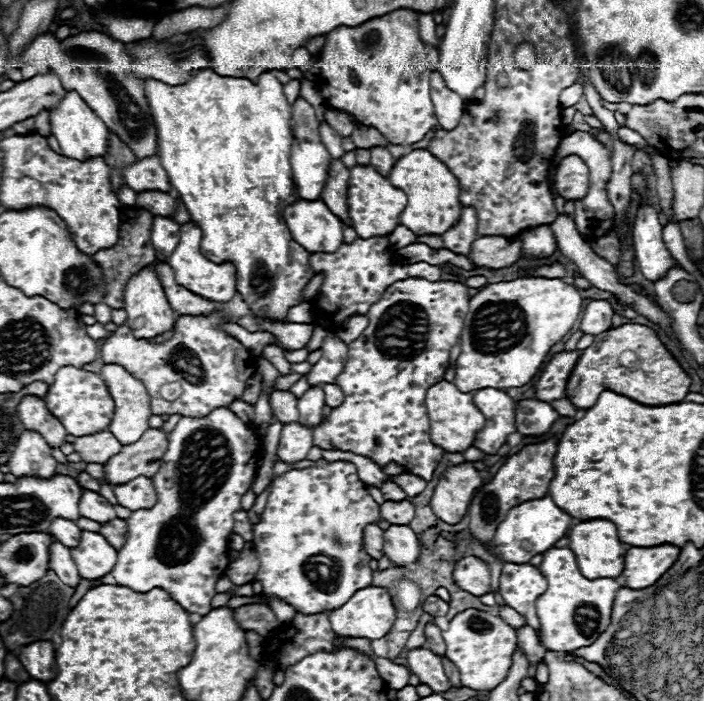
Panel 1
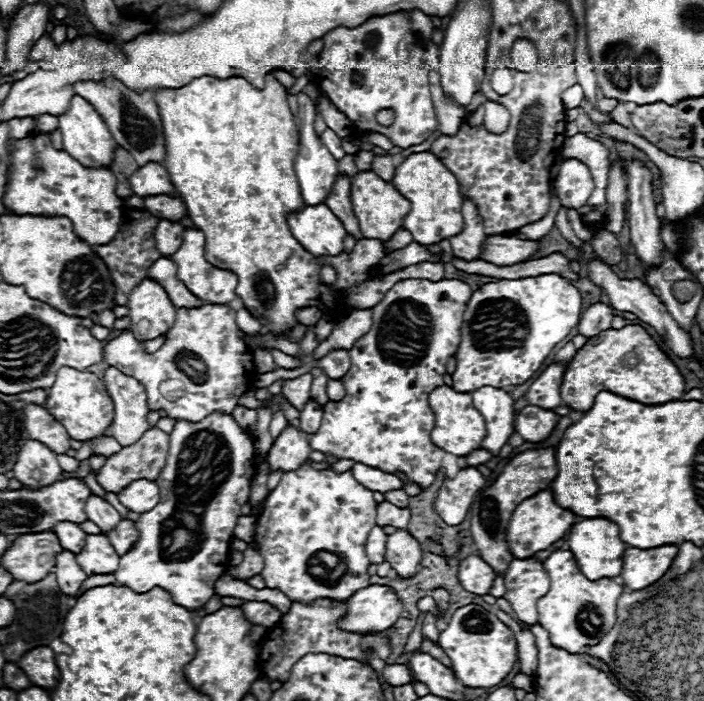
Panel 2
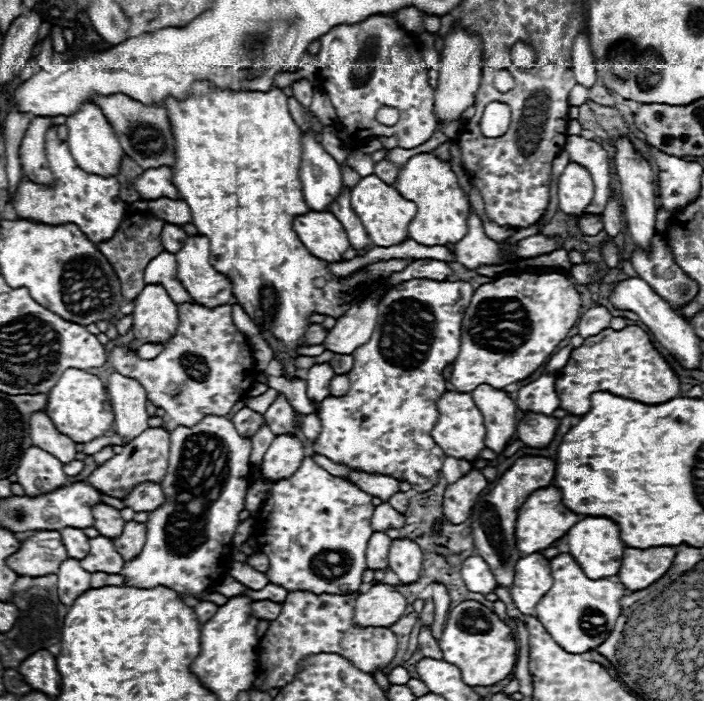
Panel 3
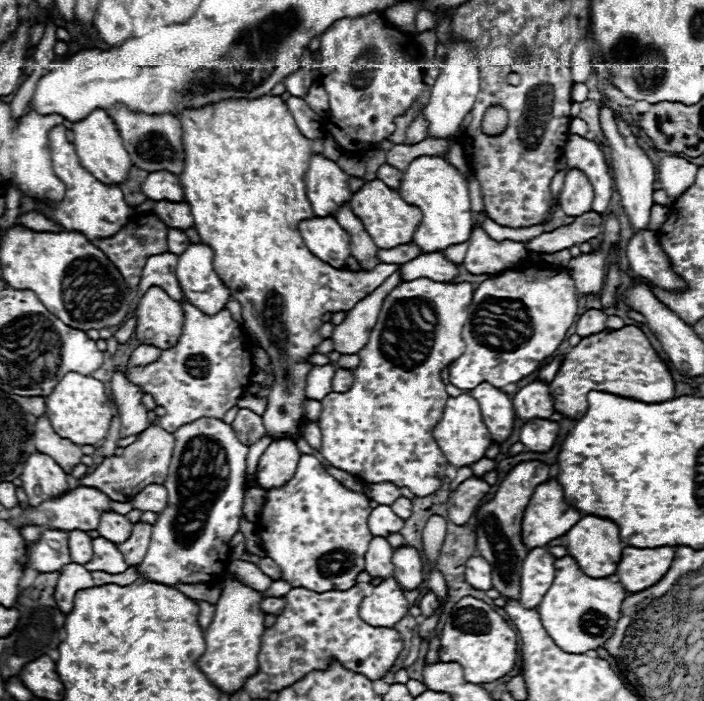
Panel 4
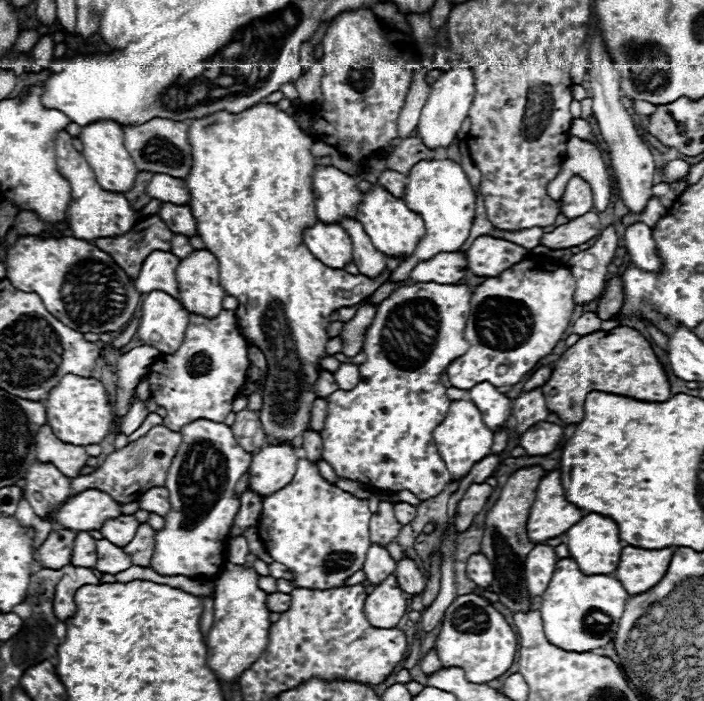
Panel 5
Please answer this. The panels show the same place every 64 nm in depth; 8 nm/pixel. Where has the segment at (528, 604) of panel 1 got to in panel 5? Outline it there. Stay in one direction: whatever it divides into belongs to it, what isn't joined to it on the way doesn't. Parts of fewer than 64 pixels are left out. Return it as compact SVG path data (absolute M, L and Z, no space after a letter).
M534 546L534 550L528 554L526 562L524 562L524 578L526 578L526 588L530 598L542 596L544 590L548 588L556 562L560 558L556 556L552 546Z

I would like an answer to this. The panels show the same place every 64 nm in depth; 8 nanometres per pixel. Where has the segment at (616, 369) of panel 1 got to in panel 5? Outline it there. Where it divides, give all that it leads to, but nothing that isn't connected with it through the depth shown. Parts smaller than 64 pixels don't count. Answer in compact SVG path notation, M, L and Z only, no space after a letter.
M618 326L614 330L600 330L582 336L554 362L552 376L542 386L546 406L550 406L550 412L558 414L566 424L578 424L584 418L584 400L592 390L622 394L644 402L664 402L672 396L670 380L650 342L630 326Z

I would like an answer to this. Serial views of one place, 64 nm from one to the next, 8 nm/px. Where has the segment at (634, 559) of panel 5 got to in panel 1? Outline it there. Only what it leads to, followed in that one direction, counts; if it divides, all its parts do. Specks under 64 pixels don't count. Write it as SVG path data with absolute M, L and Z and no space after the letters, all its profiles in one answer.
M662 544L654 548L630 548L624 554L626 586L632 590L652 586L678 558L680 548L672 544Z

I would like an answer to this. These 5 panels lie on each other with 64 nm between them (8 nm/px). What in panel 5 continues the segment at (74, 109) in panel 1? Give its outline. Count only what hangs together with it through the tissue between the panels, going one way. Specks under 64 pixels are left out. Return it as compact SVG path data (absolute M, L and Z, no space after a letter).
M96 120L96 122L90 122L86 126L80 128L80 134L78 134L78 140L82 142L82 156L86 158L88 166L92 168L98 184L106 190L112 190L112 192L126 192L132 188L134 184L134 176L136 176L136 166L124 146L124 134L122 134L122 128L112 122L112 120Z

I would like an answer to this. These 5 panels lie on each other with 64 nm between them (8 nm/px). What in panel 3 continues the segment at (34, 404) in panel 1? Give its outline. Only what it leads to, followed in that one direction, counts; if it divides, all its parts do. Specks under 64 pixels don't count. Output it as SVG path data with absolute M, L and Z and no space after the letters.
M44 410L30 416L30 438L34 446L50 450L50 454L54 454L60 462L70 462L76 458L76 444L54 426Z

